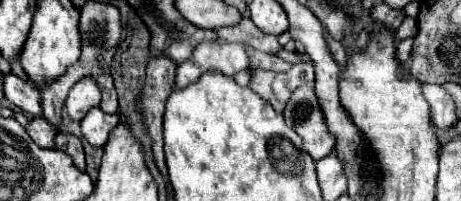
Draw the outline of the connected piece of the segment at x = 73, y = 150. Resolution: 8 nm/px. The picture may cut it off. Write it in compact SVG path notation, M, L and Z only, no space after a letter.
M59 133L55 137L55 149L57 151L65 151L69 157L75 159L75 165L85 171L85 155L83 155L83 145L81 145L81 139L75 137L75 135L65 135L65 133Z

